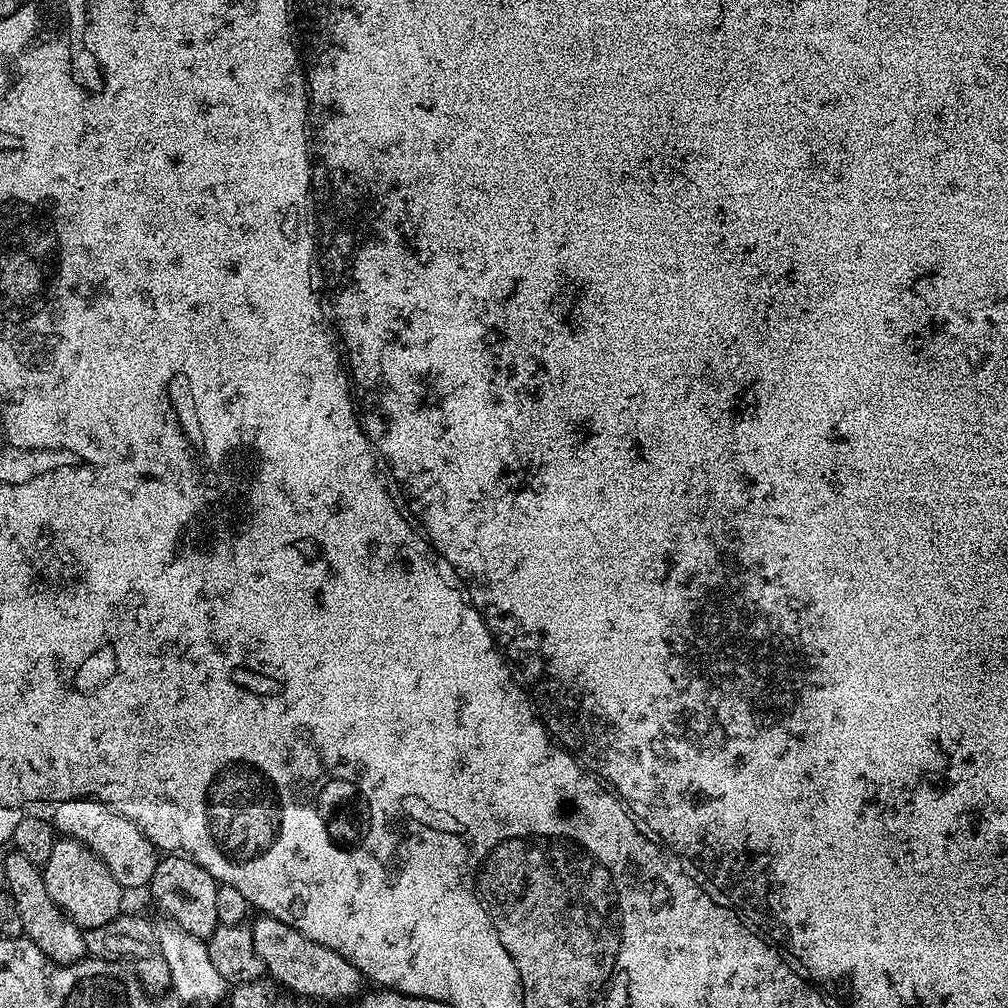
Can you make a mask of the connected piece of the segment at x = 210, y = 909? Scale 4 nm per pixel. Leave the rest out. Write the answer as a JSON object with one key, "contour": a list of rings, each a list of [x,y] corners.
{"contour":[[[168,854],[160,859],[154,870],[150,893],[171,923],[194,936],[207,938],[218,927],[217,887],[216,879],[206,874],[198,862],[183,854]]]}

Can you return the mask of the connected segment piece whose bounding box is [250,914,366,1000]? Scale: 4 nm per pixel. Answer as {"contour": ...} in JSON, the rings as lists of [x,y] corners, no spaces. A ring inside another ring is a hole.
{"contour":[[[267,914],[255,918],[257,920],[253,919],[250,924],[254,950],[258,950],[258,958],[262,958],[265,973],[281,989],[297,997],[309,996],[312,1000],[332,1000],[335,996],[356,998],[361,995],[366,981],[357,968],[342,958],[342,954],[334,954],[334,950],[306,938],[306,934],[294,930],[294,926],[286,926],[286,922],[278,922],[278,918]]]}

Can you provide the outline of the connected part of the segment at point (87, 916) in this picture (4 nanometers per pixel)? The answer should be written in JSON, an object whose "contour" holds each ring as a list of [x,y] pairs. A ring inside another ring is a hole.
{"contour":[[[71,838],[57,839],[54,850],[50,850],[50,858],[42,866],[44,881],[46,882],[46,891],[50,898],[61,910],[63,910],[72,921],[82,929],[97,928],[98,926],[107,926],[114,922],[116,916],[121,915],[124,904],[125,889],[121,888],[120,883],[106,870],[106,862],[102,862],[91,850],[84,844],[79,844]]]}

